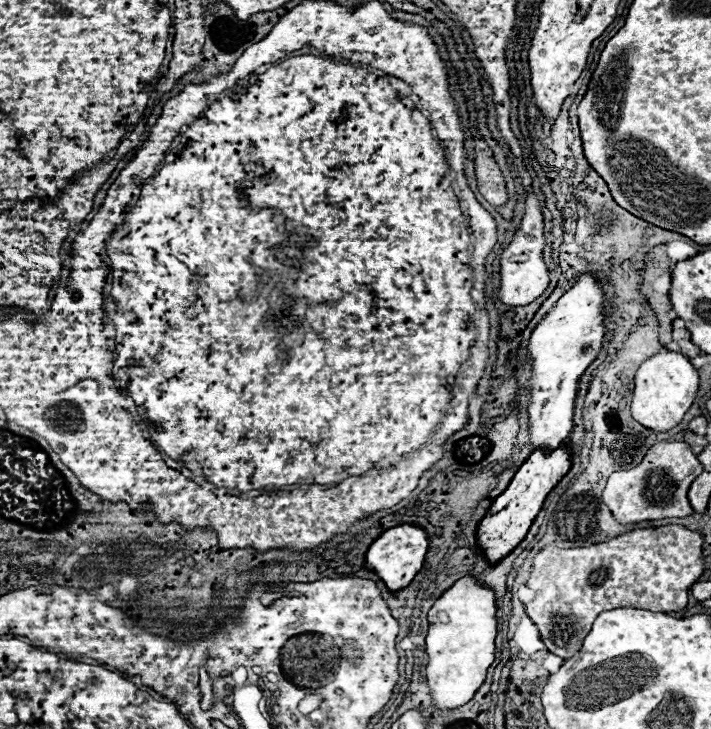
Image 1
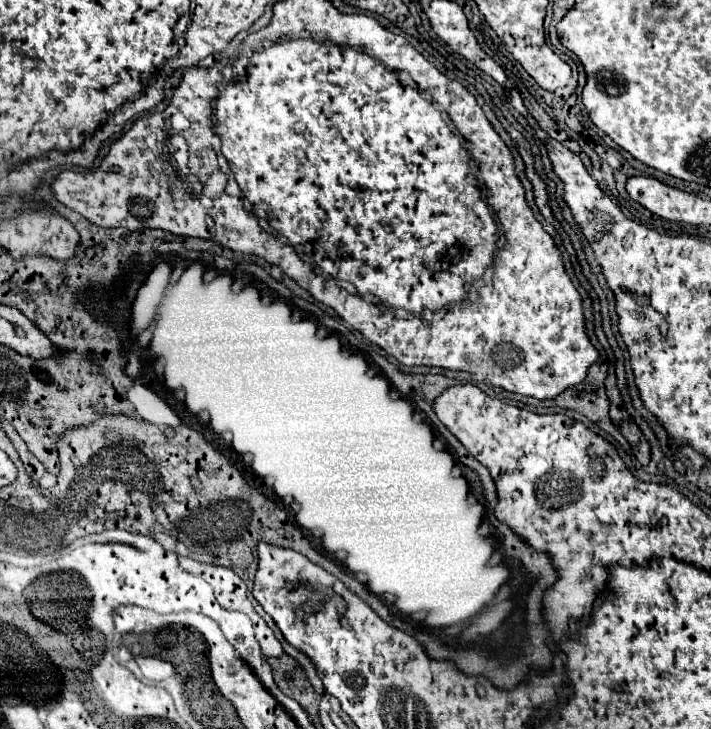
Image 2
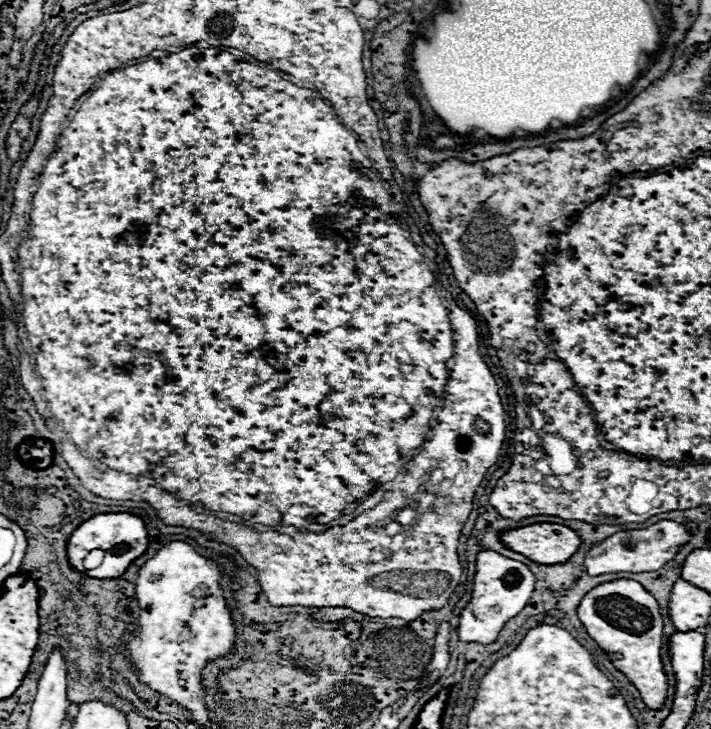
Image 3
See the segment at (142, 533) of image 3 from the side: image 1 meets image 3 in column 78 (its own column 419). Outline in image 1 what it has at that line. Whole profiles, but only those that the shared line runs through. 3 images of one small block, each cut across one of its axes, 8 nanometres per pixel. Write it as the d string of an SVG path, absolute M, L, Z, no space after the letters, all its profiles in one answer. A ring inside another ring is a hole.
M416 524L394 526L394 528L388 528L380 538L372 542L366 554L366 566L374 570L390 590L406 588L412 582L412 578L422 570L428 546L430 546L430 540L422 526L416 526Z

